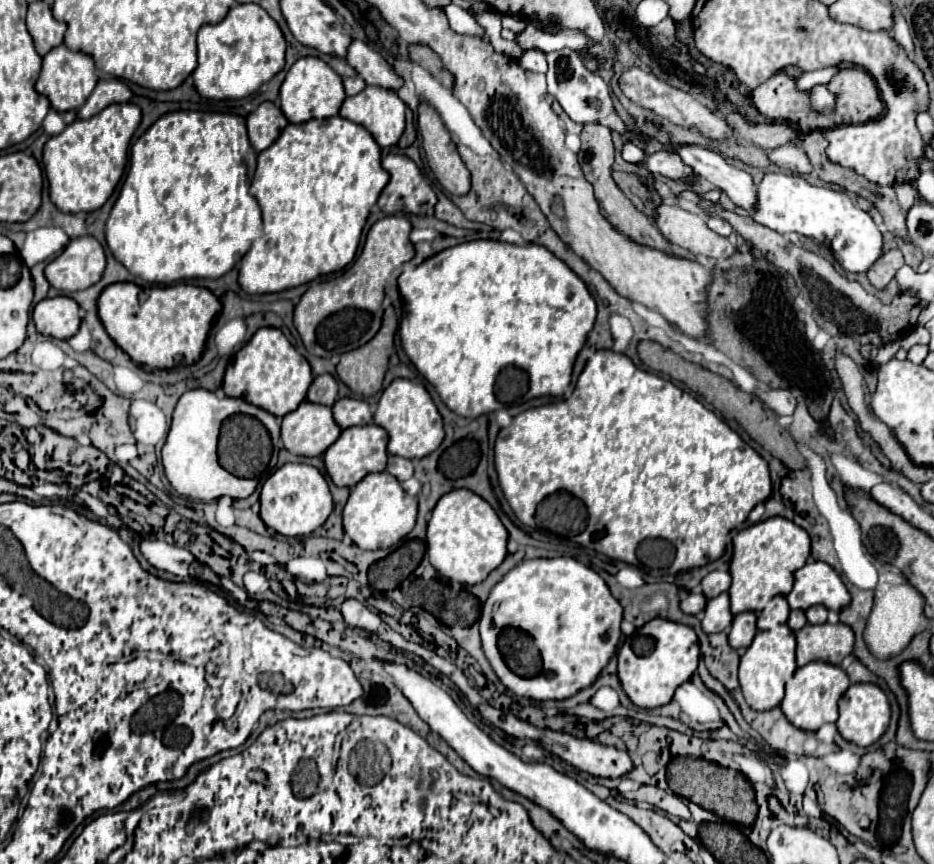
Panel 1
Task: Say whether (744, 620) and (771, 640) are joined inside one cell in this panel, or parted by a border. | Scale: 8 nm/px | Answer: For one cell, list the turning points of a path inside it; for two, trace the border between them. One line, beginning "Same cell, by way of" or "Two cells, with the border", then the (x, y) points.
Two cells, with the border (742, 652), (748, 650), (748, 647), (750, 647), (750, 645), (752, 644), (752, 641), (754, 640), (754, 637), (757, 633)

